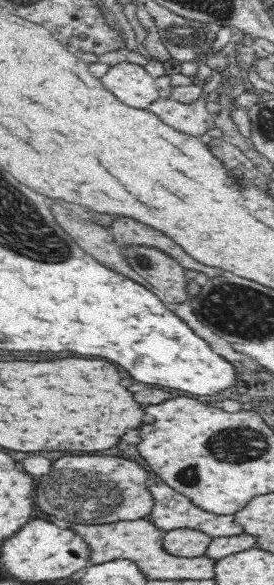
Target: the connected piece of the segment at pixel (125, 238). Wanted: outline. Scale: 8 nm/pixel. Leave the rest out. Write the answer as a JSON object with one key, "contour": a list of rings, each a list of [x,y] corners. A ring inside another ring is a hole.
{"contour":[[[117,218],[110,226],[110,232],[114,239],[121,245],[137,244],[139,246],[152,246],[163,250],[165,253],[172,256],[183,268],[187,270],[199,270],[205,272],[210,277],[224,274],[221,269],[202,265],[197,260],[191,258],[185,249],[182,249],[173,239],[167,237],[166,234],[161,234],[159,230],[153,230],[151,226],[145,226],[133,218]]]}

